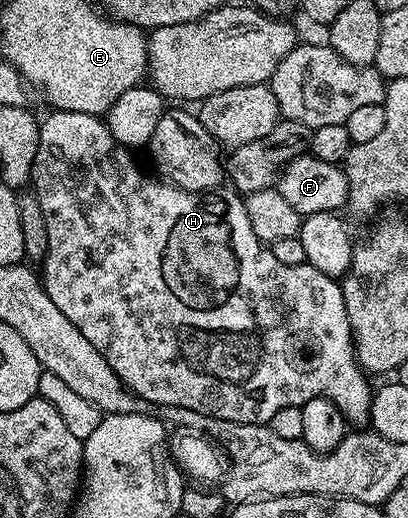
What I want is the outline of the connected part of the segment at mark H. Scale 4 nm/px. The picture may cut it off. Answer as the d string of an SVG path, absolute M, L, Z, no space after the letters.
M59 110L49 111L48 117L40 120L40 133L38 134L38 150L36 151L36 167L35 175L40 176L40 212L44 215L44 228L48 231L48 253L44 256L44 272L42 271L42 279L46 294L50 294L50 302L54 302L54 306L58 306L58 310L62 310L62 314L66 314L66 318L70 318L70 322L74 322L81 334L83 334L93 346L98 349L106 358L106 362L110 362L110 366L120 376L120 379L140 397L141 401L152 404L161 404L161 406L182 406L186 410L198 410L198 414L210 414L214 418L222 418L226 422L242 422L243 424L268 424L274 418L274 414L278 414L278 410L283 408L299 408L306 402L310 402L314 398L324 396L330 402L334 402L334 406L338 406L338 410L342 410L345 421L349 425L369 423L372 415L372 400L374 397L374 384L372 386L369 373L360 367L360 361L356 359L356 341L352 335L352 326L348 317L346 302L344 301L343 287L333 277L322 274L313 264L302 263L298 266L282 266L282 262L278 262L278 258L274 258L271 247L263 244L258 238L258 234L254 234L254 226L250 224L250 218L246 214L246 206L244 205L245 197L235 190L213 190L207 194L198 192L187 192L181 188L175 188L174 185L165 182L163 179L157 178L155 175L147 176L142 169L136 165L136 160L131 151L125 148L123 144L119 144L114 138L114 134L110 134L107 123L101 117L91 116L90 114L82 114L81 112L62 112Z

